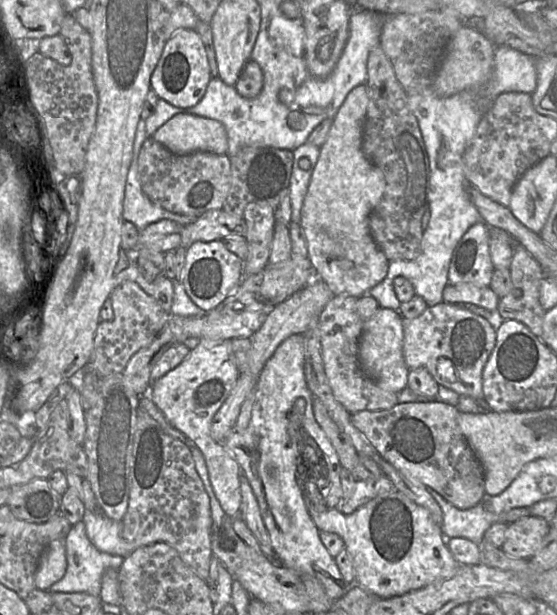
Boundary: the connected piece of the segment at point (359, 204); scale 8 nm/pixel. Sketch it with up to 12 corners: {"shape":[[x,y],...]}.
{"shape":[[347,95],[299,225],[334,295],[367,295],[390,262],[370,215],[382,171],[362,149],[369,97]]}

